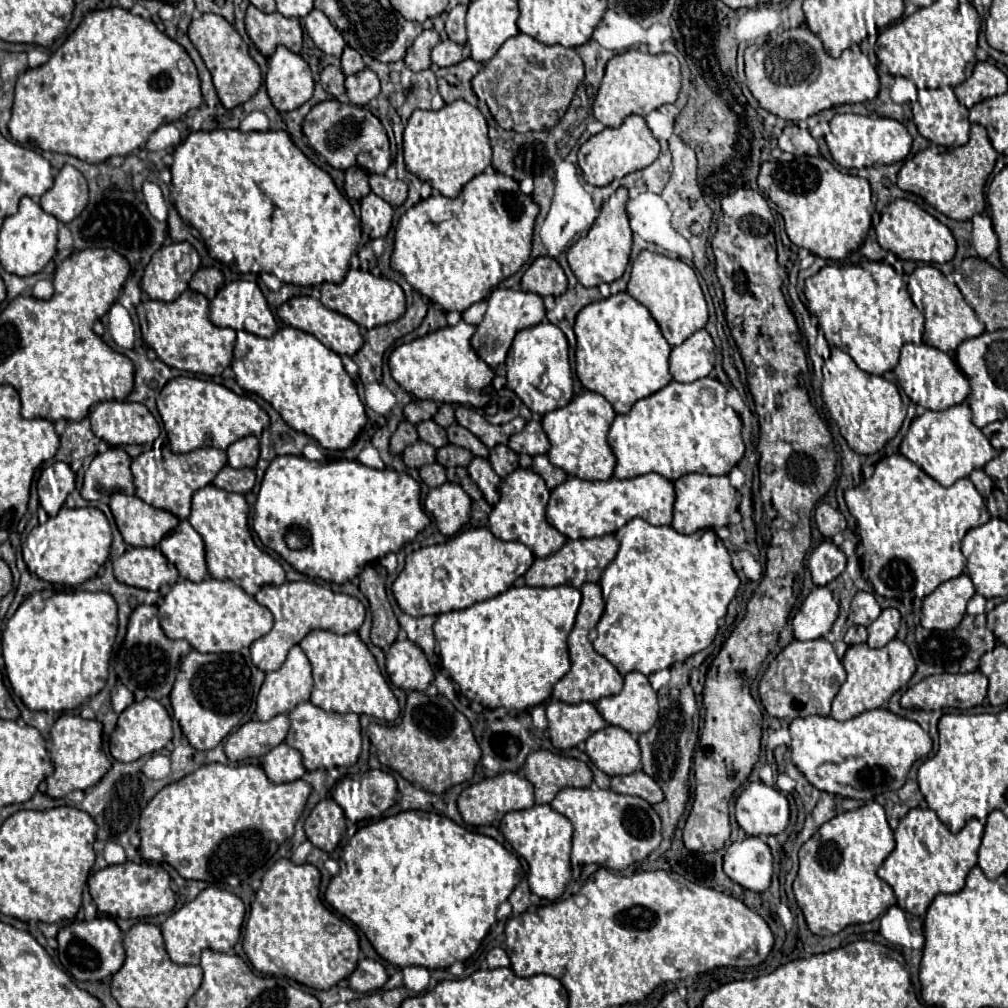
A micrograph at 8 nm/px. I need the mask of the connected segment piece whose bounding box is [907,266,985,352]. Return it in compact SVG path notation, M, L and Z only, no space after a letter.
M921 266L910 274L907 290L915 306L924 314L925 334L923 334L923 340L925 340L925 344L935 346L943 352L955 352L963 340L975 338L985 332L985 326L979 322L973 308L965 302L959 288L953 282L949 282L943 276L943 272L937 270L935 266Z

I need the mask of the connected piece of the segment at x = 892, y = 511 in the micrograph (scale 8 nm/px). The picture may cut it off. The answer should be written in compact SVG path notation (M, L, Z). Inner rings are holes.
M891 454L879 460L871 478L855 488L845 490L845 502L849 512L857 520L857 530L865 548L861 558L863 570L885 570L885 582L871 582L873 590L883 598L895 598L901 602L909 602L915 596L925 598L939 584L961 576L967 564L961 552L961 540L965 532L973 526L989 522L991 518L983 498L969 478L961 478L953 486L945 488L929 478L917 464L907 460L903 454Z

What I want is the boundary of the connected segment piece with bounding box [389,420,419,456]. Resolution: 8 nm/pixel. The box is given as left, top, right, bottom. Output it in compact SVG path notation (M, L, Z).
M403 420L399 424L399 428L395 430L395 434L391 436L391 442L389 442L389 448L391 448L391 454L401 454L407 446L415 444L419 440L417 436L417 428L413 424L409 424L407 420Z

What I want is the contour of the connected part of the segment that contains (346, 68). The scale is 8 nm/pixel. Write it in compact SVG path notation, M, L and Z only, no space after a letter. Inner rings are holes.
M347 46L347 48L343 50L343 56L341 56L341 70L343 70L343 74L349 76L349 74L355 74L355 72L359 72L359 70L363 70L363 68L365 68L365 64L363 64L361 54Z

